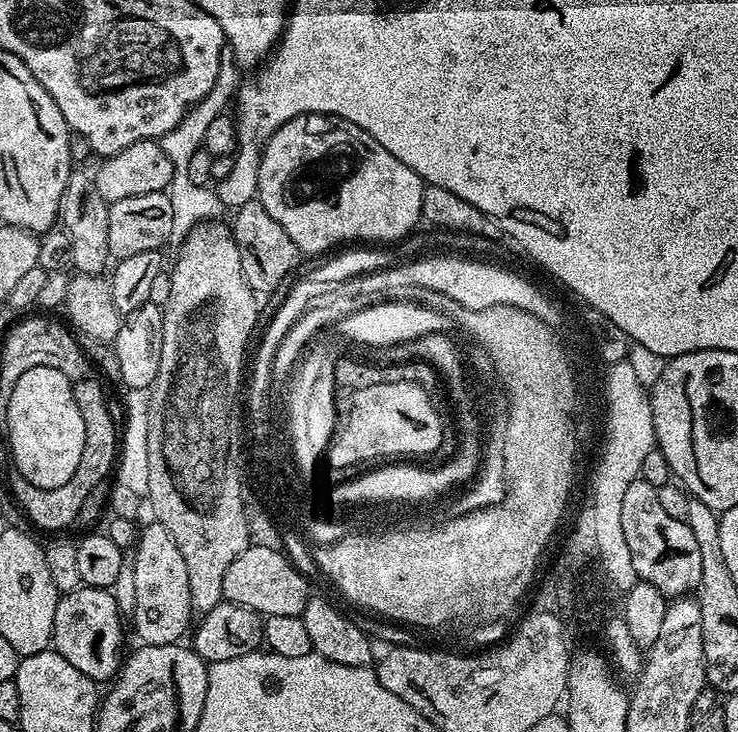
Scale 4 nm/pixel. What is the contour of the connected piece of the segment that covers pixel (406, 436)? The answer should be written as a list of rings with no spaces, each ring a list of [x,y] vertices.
[[[390,382],[353,393],[348,417],[342,420],[344,429],[340,428],[328,444],[326,460],[336,468],[348,468],[379,456],[408,458],[404,456],[424,456],[438,451],[444,440],[444,424],[435,402],[428,396],[431,396],[429,389],[414,382]]]

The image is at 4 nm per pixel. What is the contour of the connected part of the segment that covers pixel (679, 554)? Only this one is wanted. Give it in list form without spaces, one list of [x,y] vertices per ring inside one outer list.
[[[636,479],[622,497],[622,531],[634,562],[637,581],[654,586],[665,598],[684,598],[695,593],[702,578],[702,554],[684,521],[670,518],[658,502],[656,488]]]

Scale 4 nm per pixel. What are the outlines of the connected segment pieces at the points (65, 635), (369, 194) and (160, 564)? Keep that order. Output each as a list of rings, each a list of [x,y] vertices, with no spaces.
[[[81,586],[65,592],[56,602],[51,647],[62,654],[70,666],[82,670],[86,678],[111,681],[122,667],[120,647],[124,644],[124,624],[120,619],[121,610],[109,589]]]
[[[318,110],[286,122],[264,145],[258,170],[258,199],[262,206],[290,234],[301,253],[324,252],[335,244],[352,242],[382,242],[400,240],[421,223],[424,181],[413,165],[398,162],[386,146],[366,134],[362,126],[346,122],[341,116],[324,116]]]
[[[149,522],[145,528],[143,525],[139,529],[134,551],[135,601],[134,610],[130,613],[130,624],[132,620],[136,627],[137,641],[154,646],[179,644],[189,635],[194,620],[186,558],[182,558],[178,542],[170,538],[170,530],[155,522]]]

